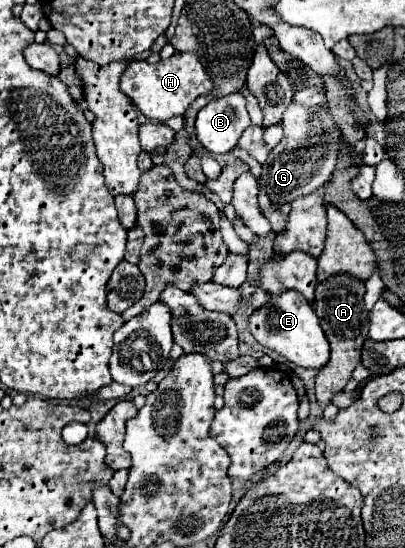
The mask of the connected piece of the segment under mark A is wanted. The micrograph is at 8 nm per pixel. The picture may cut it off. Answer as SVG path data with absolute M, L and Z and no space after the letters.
M336 274L316 288L316 302L314 310L320 318L322 330L330 342L330 362L324 370L316 376L316 400L320 408L326 408L334 394L342 392L352 378L354 368L360 364L360 352L364 346L364 340L368 338L368 310L364 308L364 282L348 276L348 274Z

